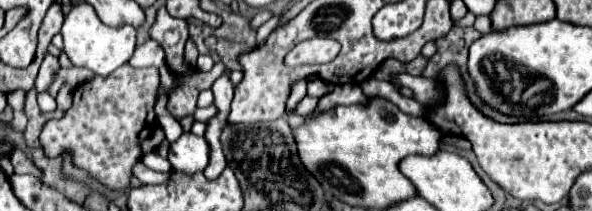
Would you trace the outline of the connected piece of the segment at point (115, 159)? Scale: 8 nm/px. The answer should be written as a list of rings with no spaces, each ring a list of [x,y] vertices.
[[[121,65],[109,77],[95,77],[79,85],[73,93],[73,105],[63,119],[53,119],[41,133],[41,145],[47,157],[56,158],[69,151],[77,167],[89,171],[95,179],[111,189],[129,185],[131,165],[141,157],[141,141],[151,135],[155,119],[155,95],[159,71],[155,67],[135,69]]]

